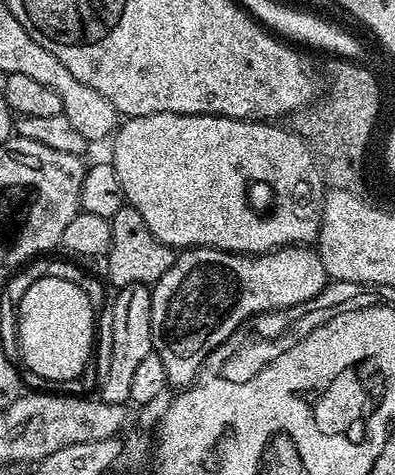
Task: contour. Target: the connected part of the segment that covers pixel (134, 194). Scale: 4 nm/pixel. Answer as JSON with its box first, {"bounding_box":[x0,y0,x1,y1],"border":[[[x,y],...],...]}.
{"bounding_box":[110,113,320,254],"border":[[[142,113],[139,115],[129,116],[127,119],[119,122],[118,128],[115,130],[112,141],[112,157],[110,156],[110,163],[114,167],[114,171],[118,175],[118,183],[120,184],[120,191],[123,200],[127,204],[134,206],[138,211],[138,215],[142,215],[142,223],[146,225],[154,235],[154,239],[158,239],[161,245],[171,247],[173,250],[179,251],[182,249],[191,249],[198,245],[208,245],[211,249],[225,249],[231,253],[250,253],[255,254],[257,251],[268,251],[273,247],[280,246],[295,246],[297,243],[312,243],[316,240],[316,231],[320,227],[320,214],[318,212],[317,198],[312,198],[312,182],[314,176],[312,173],[312,152],[309,149],[308,142],[304,141],[299,134],[291,128],[283,129],[280,123],[269,123],[264,119],[245,119],[243,117],[222,117],[219,113]]]}

